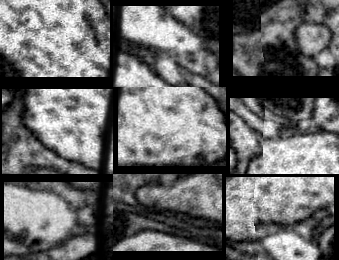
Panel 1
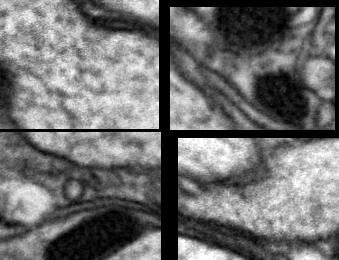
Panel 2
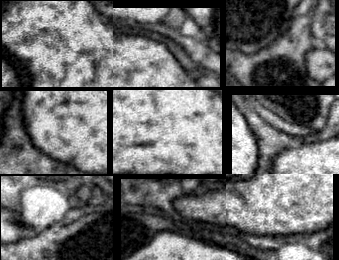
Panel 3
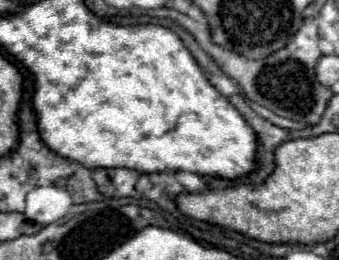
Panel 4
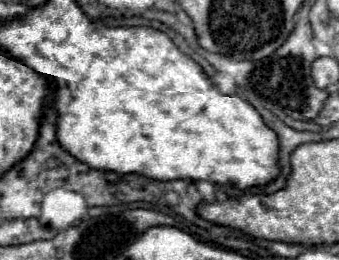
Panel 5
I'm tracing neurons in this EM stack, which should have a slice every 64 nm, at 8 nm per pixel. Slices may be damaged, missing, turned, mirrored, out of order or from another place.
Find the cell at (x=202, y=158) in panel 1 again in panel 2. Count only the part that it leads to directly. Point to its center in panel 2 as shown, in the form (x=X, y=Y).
(x=101, y=95)

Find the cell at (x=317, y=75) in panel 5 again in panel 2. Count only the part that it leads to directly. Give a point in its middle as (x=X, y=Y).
(x=316, y=73)

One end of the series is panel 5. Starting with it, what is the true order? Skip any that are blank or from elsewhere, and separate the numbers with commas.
5, 4, 3, 2, 1

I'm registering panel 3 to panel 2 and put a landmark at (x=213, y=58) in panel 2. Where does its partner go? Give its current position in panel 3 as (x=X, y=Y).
(x=210, y=58)

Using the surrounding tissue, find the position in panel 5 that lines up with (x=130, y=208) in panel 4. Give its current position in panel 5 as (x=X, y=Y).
(x=140, y=211)

